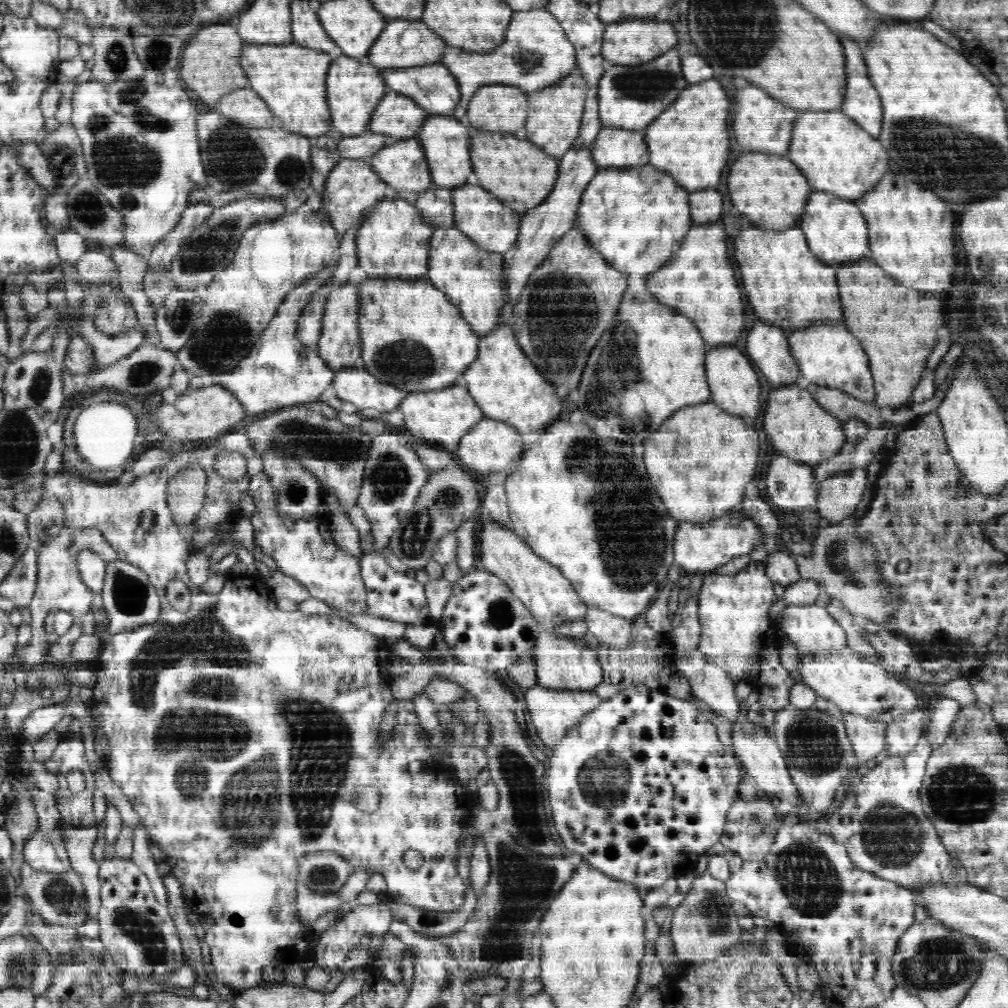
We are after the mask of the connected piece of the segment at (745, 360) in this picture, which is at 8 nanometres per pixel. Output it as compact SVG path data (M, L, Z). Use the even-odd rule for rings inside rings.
M732 346L709 347L705 363L711 401L720 405L720 408L727 413L735 417L739 416L747 426L752 424L756 416L760 416L762 412L762 404L760 404L762 386L748 356Z

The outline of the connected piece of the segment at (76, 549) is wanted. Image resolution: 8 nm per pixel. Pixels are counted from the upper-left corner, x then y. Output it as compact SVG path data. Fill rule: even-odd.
M64 527L60 530L60 534L48 540L48 542L42 542L40 546L40 554L37 554L37 581L36 590L32 600L30 600L28 606L31 610L31 631L32 638L27 644L17 647L17 658L21 660L23 669L26 673L32 672L32 670L40 670L43 666L43 670L46 670L44 674L50 672L64 672L66 665L64 661L52 661L48 663L46 656L48 656L48 650L50 650L51 643L47 639L45 620L46 614L49 612L56 612L59 610L70 611L74 615L76 623L82 624L82 617L90 610L92 606L92 590L84 584L82 581L76 562L76 556L81 550L90 549L107 563L115 561L119 558L118 553L112 548L112 545L101 535L100 531L96 529L76 529L70 530L70 527Z

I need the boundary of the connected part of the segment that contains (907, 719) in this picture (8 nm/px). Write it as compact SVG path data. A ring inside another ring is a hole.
M912 712L894 723L886 730L886 749L888 757L905 758L917 746L923 733L925 712Z

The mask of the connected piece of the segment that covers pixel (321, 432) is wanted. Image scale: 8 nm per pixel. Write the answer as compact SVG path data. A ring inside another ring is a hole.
M304 403L272 409L258 414L256 416L256 418L260 418L258 422L252 422L248 428L243 428L252 440L252 447L259 452L263 460L263 470L253 474L249 482L249 495L254 499L256 511L276 509L283 516L293 520L313 519L318 516L318 508L323 503L323 486L329 486L334 490L340 508L350 509L357 504L364 478L364 466L366 466L368 454L371 452L372 438L368 434L356 430L361 425L346 426L343 424L337 419L336 409L327 403L322 403L321 412L322 414L314 414L304 406ZM298 434L302 434L302 440L306 440L306 444L302 444L302 448L300 448L302 464L294 456L282 454L279 449L280 442L282 442L282 448L290 448L290 452L292 452L292 446L296 446Z

